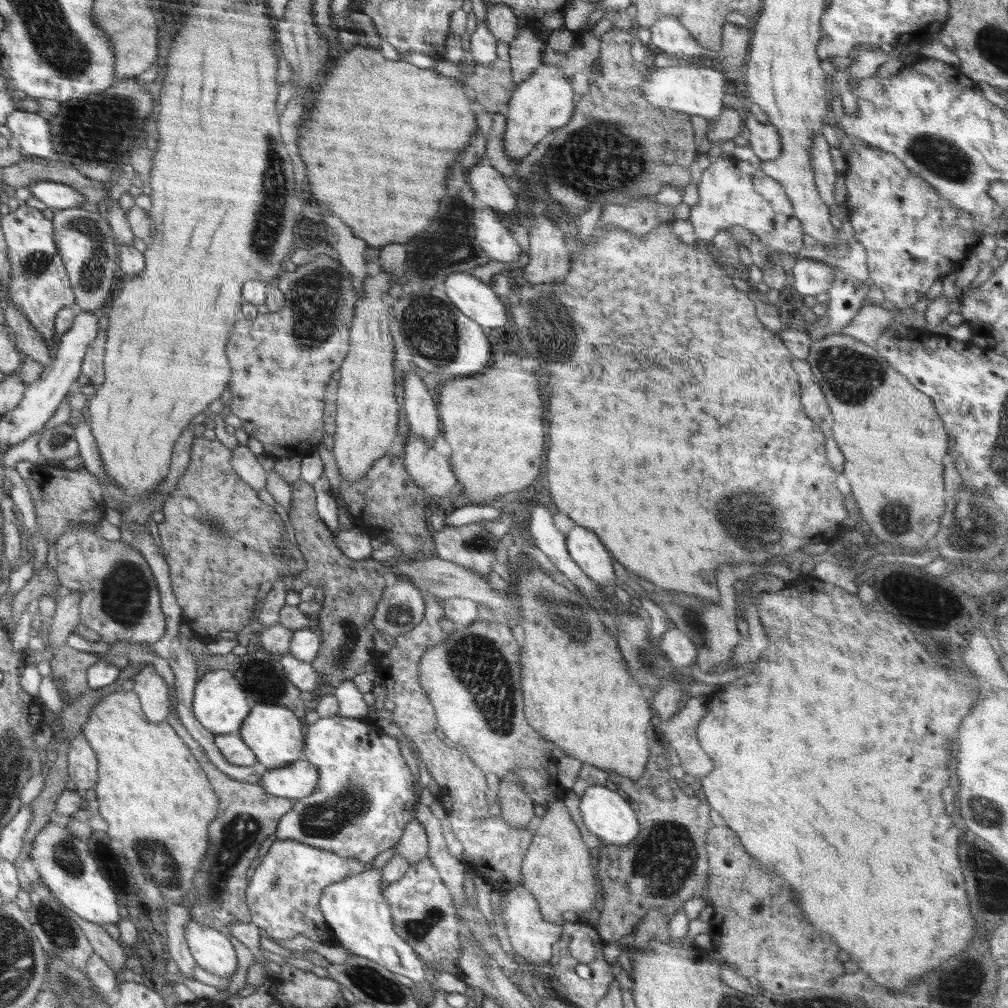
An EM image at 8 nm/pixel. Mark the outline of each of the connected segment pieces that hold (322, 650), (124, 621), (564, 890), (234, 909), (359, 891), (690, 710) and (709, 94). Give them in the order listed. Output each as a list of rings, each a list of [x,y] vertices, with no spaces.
[[[300,479],[290,483],[289,488],[292,500],[286,508],[290,524],[296,533],[299,551],[305,560],[305,569],[289,577],[288,589],[300,592],[306,586],[315,586],[322,588],[324,592],[324,603],[319,614],[321,645],[310,663],[319,674],[319,683],[311,692],[316,698],[324,692],[330,694],[342,682],[352,680],[368,668],[368,661],[374,655],[373,636],[378,633],[373,625],[373,614],[383,590],[391,582],[391,573],[387,564],[376,561],[371,556],[353,561],[336,546],[336,535],[324,526],[316,512],[312,485]]]
[[[83,524],[80,531],[67,531],[62,534],[57,542],[54,544],[56,546],[56,558],[58,560],[57,567],[55,568],[55,575],[62,588],[62,595],[70,594],[71,592],[79,592],[82,596],[80,600],[80,618],[79,624],[83,624],[88,628],[94,630],[101,636],[101,640],[108,642],[110,645],[116,641],[122,641],[125,643],[139,643],[139,642],[156,642],[164,634],[166,630],[166,621],[161,608],[161,599],[159,596],[159,590],[157,587],[157,582],[155,581],[154,575],[152,574],[149,564],[146,562],[145,557],[141,555],[138,549],[130,548],[126,542],[105,540],[100,537],[99,533],[92,532],[88,530]]]
[[[563,801],[549,803],[545,810],[524,855],[519,885],[534,895],[544,920],[562,926],[566,923],[562,919],[563,912],[577,912],[580,916],[588,914],[596,897],[602,896],[602,893],[596,869],[590,863],[590,848],[582,841],[580,831]]]
[[[169,688],[169,702],[170,712],[165,721],[185,742],[190,753],[196,757],[218,797],[218,812],[208,827],[210,847],[199,862],[193,878],[193,890],[190,896],[187,896],[186,903],[190,907],[192,920],[223,932],[226,926],[233,922],[251,922],[246,900],[246,889],[250,881],[247,874],[258,854],[259,846],[275,832],[279,820],[291,810],[293,800],[274,796],[266,792],[259,783],[242,782],[218,770],[209,761],[199,742],[191,737],[177,714],[172,711],[172,702],[175,702],[174,688]]]
[[[370,864],[364,871],[354,876],[329,884],[319,898],[320,910],[331,932],[344,949],[352,950],[353,955],[364,956],[382,964],[392,973],[411,979],[414,985],[422,983],[426,976],[424,963],[394,932],[390,907],[382,893],[384,886],[381,870],[373,869],[373,865]]]
[[[702,694],[691,697],[676,716],[658,726],[660,734],[679,754],[685,774],[696,778],[706,776],[714,768],[713,760],[700,747],[695,731],[706,716],[708,698],[709,695]]]
[[[689,62],[678,66],[656,67],[647,76],[641,89],[645,99],[656,108],[672,108],[686,114],[696,114],[710,122],[726,106],[725,99],[729,92],[724,84],[730,77],[722,70]]]

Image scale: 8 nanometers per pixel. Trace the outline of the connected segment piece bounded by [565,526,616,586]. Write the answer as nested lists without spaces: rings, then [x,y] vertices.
[[[572,528],[566,534],[568,554],[594,582],[608,586],[616,580],[612,570],[612,558],[598,536],[586,528]]]

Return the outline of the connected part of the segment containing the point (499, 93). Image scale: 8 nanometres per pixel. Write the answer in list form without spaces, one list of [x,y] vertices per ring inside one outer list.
[[[501,59],[494,60],[491,64],[476,65],[473,73],[466,74],[466,78],[461,82],[468,86],[474,97],[474,101],[480,102],[486,112],[493,114],[498,113],[500,106],[506,106],[509,103],[512,93],[517,87],[511,77],[510,64],[506,60]]]

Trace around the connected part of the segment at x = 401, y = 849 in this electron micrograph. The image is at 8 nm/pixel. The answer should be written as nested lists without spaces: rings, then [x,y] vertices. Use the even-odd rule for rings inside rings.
[[[414,819],[406,825],[398,844],[395,846],[395,854],[405,856],[410,865],[427,858],[427,834],[421,822]]]

